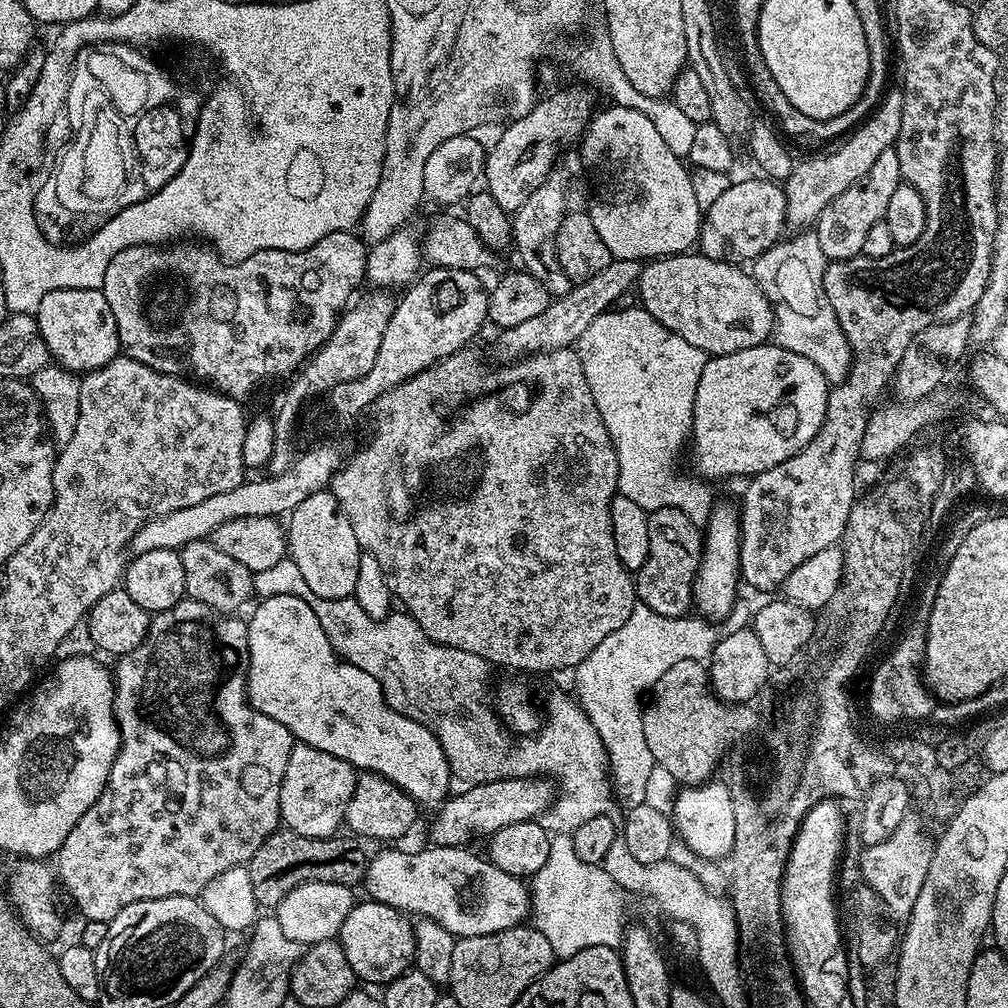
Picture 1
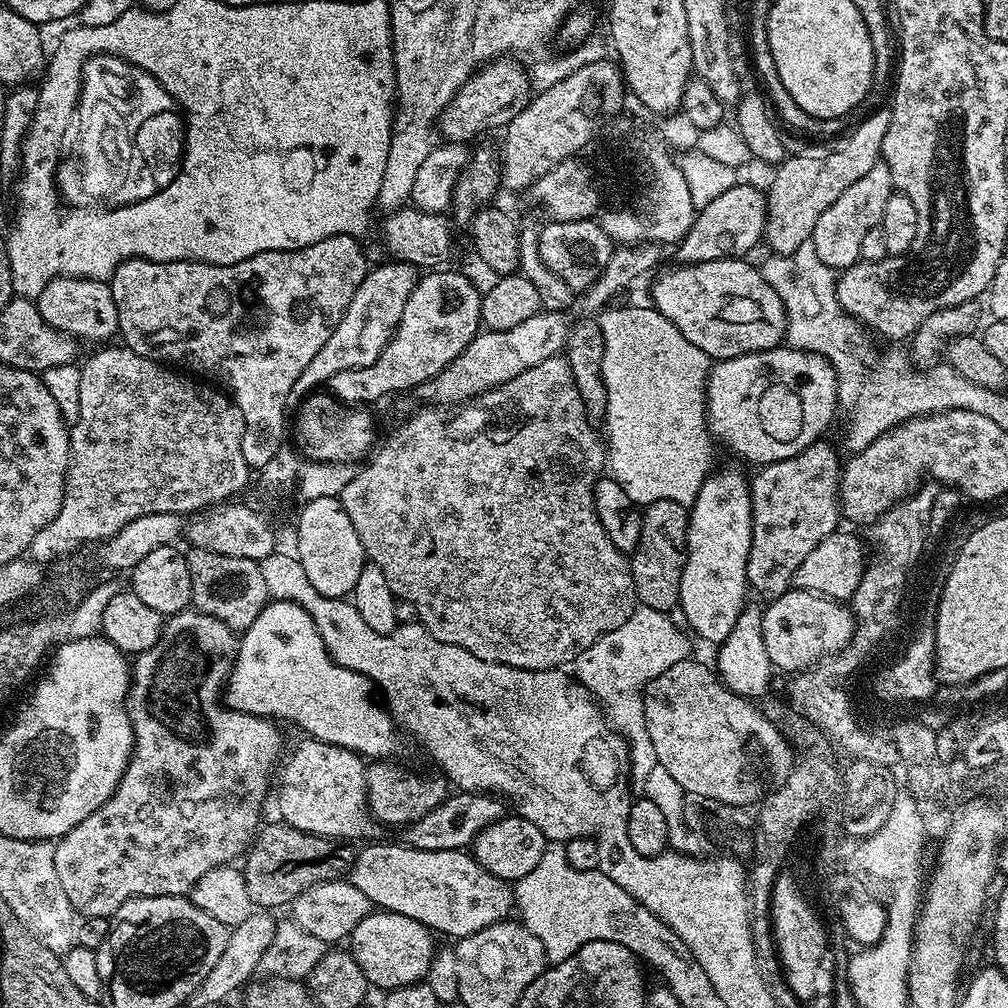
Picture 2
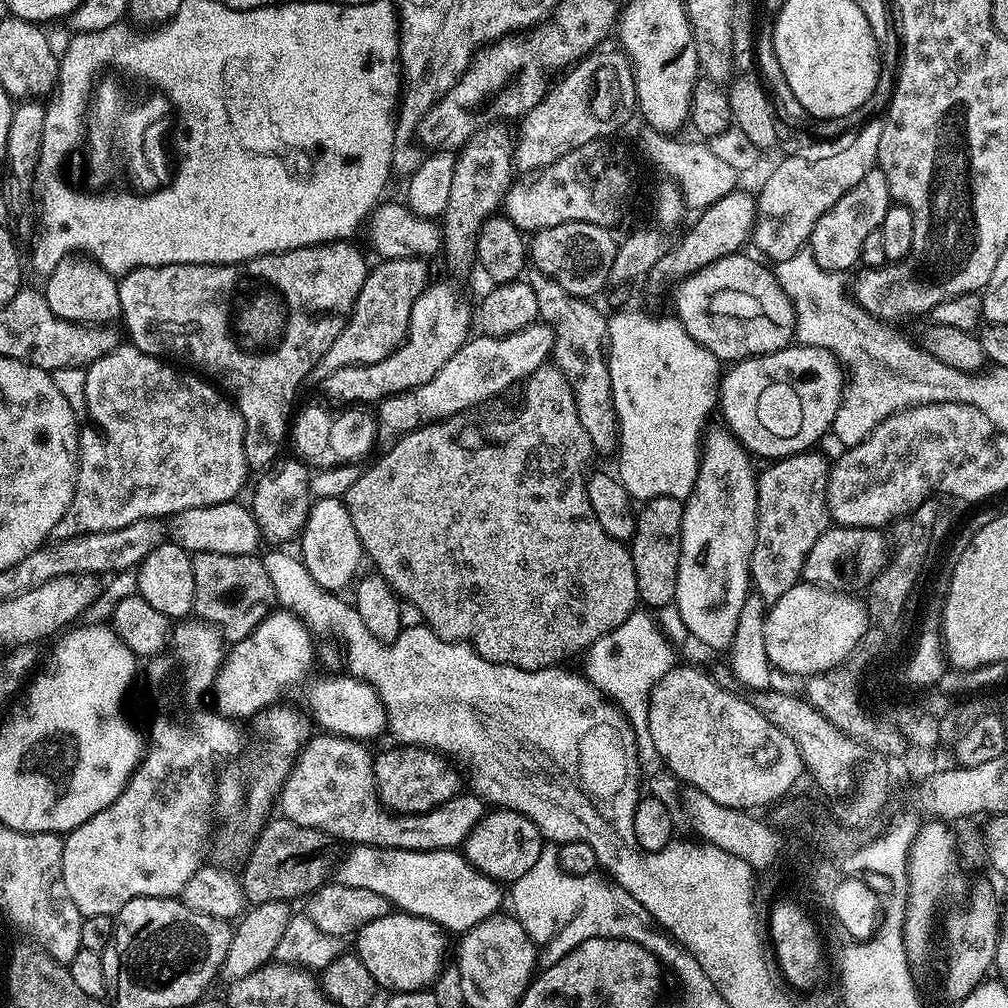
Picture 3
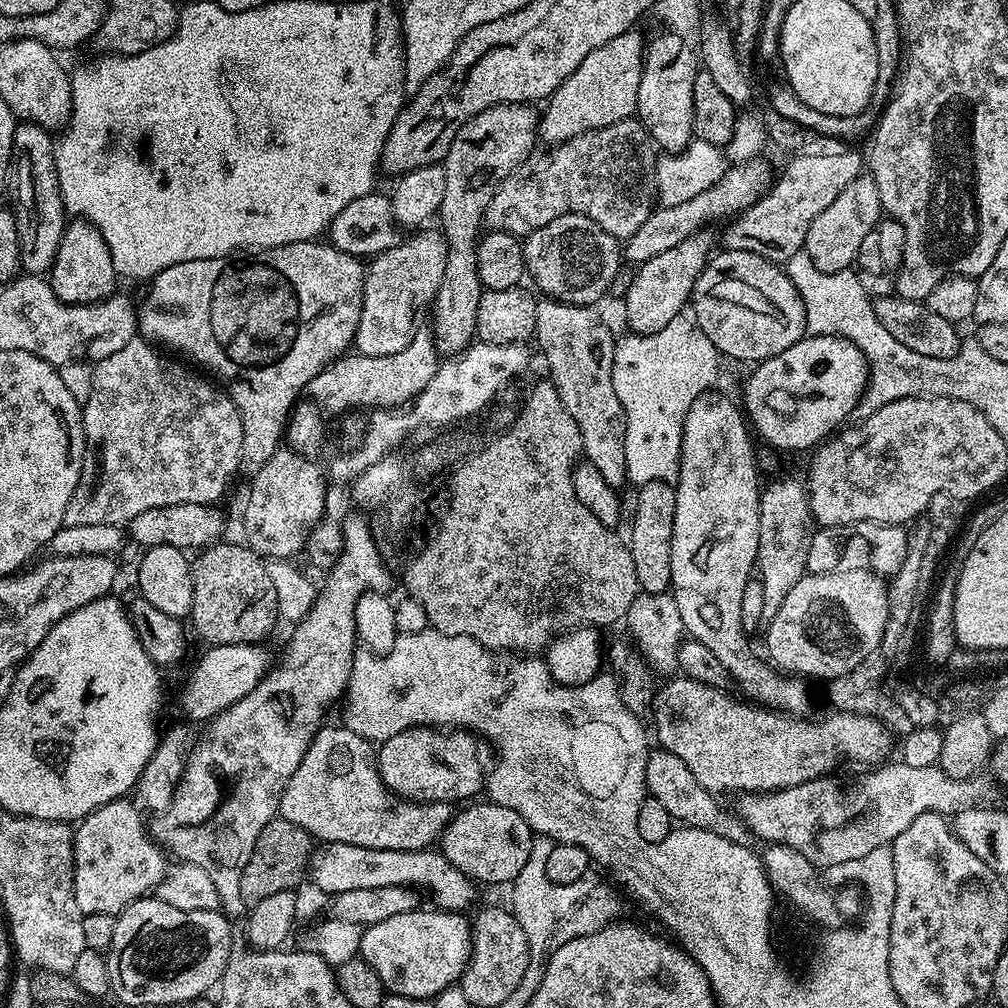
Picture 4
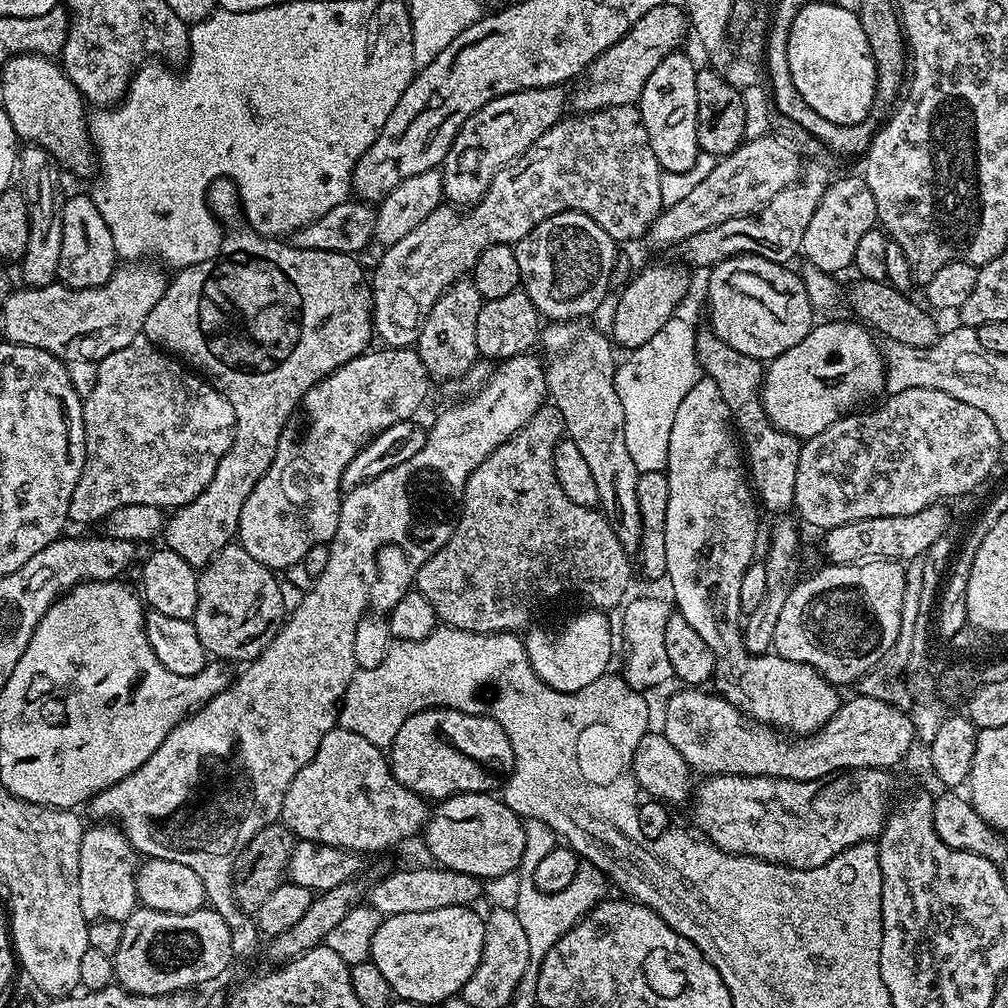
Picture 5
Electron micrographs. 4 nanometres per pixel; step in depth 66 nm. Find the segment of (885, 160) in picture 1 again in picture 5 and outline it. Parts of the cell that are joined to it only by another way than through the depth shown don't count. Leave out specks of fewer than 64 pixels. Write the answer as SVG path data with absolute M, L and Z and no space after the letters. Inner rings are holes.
M863 175L844 176L841 180L833 179L828 185L810 226L806 226L806 238L802 238L802 256L813 268L829 274L837 274L843 268L853 267L854 250L866 230L877 227L878 217L874 206L874 194L866 186Z

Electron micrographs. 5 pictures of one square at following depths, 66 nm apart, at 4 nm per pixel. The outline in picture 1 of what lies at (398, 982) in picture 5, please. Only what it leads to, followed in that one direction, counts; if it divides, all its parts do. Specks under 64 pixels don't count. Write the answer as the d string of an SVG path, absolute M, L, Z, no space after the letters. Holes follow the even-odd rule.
M371 898L365 901L365 904L353 903L350 914L346 914L346 922L342 922L338 939L357 981L383 986L413 967L416 959L413 921L396 908Z

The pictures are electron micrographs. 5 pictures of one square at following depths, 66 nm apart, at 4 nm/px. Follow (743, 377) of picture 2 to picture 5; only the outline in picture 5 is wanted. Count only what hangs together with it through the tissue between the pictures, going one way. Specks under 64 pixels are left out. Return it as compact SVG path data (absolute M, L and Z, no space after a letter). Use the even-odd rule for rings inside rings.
M817 323L798 346L790 346L786 354L767 365L760 400L775 428L797 438L822 434L826 426L859 409L863 400L885 391L886 365L881 345L876 345L877 337L863 323L853 323Z

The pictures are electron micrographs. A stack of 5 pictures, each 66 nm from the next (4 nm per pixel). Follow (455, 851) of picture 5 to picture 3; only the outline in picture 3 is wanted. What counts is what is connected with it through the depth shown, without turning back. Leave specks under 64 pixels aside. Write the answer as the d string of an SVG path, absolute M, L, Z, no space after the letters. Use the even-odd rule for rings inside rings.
M488 810L476 825L470 830L465 837L462 845L462 855L464 855L471 864L473 864L479 872L486 874L490 879L497 882L505 882L504 880L516 880L512 882L520 882L524 875L535 866L540 860L540 855L544 852L546 841L540 835L538 826L534 826L534 822L530 822L530 818L526 818L517 812L507 810Z

